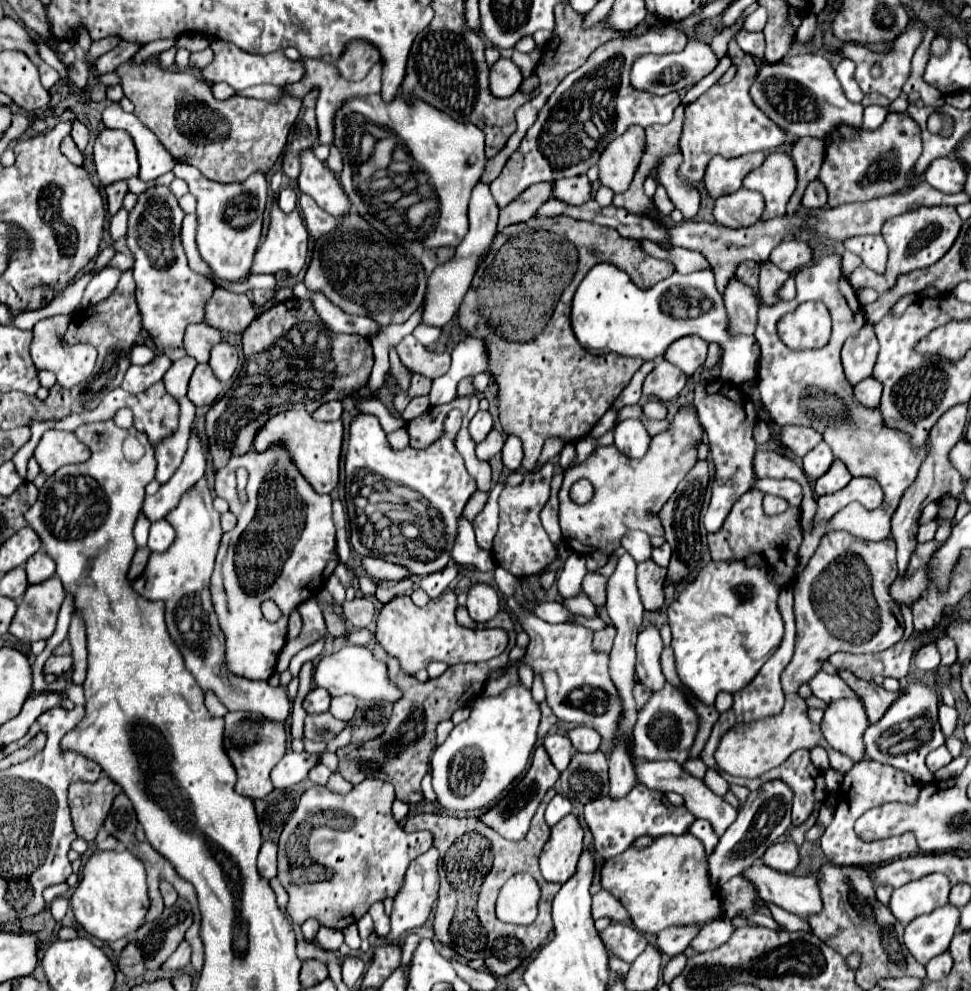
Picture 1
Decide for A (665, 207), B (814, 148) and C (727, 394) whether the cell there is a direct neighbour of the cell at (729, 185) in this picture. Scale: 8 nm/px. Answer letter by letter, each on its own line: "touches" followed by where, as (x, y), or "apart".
A: apart
B: apart
C: apart

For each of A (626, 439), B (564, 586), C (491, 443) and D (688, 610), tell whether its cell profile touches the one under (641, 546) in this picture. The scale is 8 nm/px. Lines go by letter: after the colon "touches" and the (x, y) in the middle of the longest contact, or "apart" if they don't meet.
A: apart
B: apart
C: apart
D: apart

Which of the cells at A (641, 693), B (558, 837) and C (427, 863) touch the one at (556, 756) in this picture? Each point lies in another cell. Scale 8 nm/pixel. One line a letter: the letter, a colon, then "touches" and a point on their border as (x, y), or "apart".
A: apart
B: apart
C: apart

